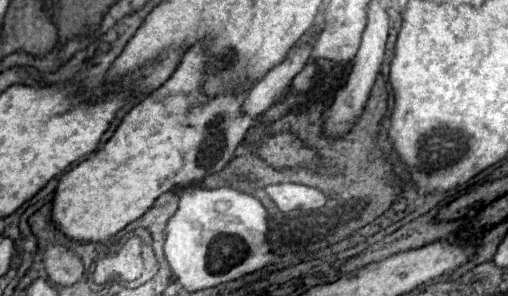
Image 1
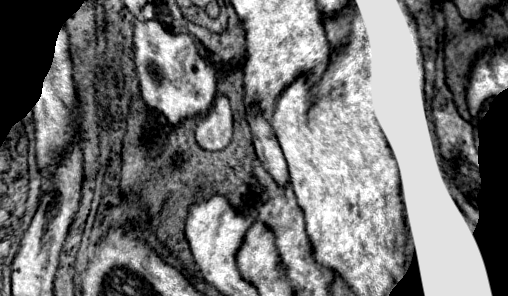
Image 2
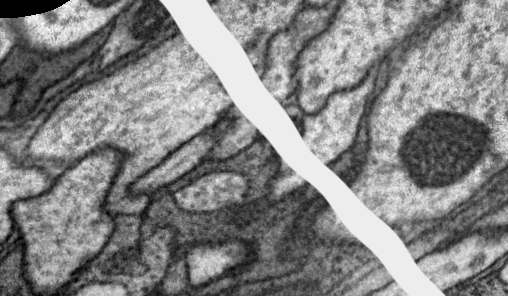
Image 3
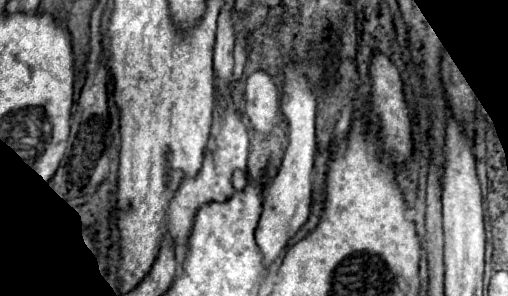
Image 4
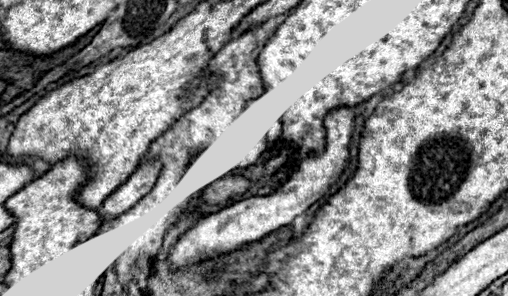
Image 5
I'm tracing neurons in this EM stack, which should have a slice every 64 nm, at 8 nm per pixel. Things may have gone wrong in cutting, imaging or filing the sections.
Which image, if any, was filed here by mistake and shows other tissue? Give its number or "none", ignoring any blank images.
none

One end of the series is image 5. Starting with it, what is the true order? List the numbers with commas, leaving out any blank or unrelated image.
5, 4, 3, 2, 1

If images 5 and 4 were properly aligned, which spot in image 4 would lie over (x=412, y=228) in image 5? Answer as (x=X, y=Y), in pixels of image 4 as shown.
(x=392, y=234)

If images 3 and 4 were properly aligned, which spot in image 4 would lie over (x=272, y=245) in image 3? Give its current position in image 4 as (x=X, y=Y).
(x=343, y=121)

